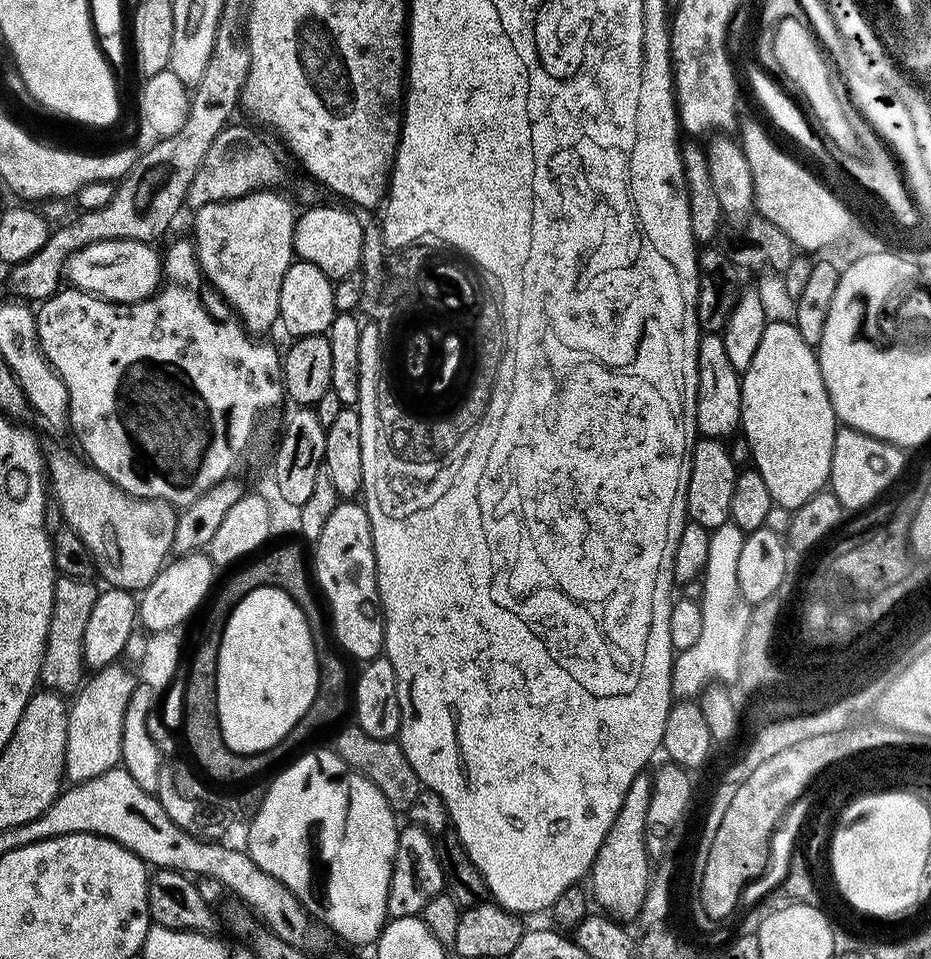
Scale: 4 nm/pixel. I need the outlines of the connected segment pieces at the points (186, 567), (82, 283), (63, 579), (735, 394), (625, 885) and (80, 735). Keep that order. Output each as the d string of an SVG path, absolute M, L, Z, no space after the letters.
M201 550L198 552L191 552L185 556L176 556L169 559L161 568L160 572L154 578L154 582L150 582L150 586L146 586L139 593L138 596L138 620L149 633L156 633L160 631L170 631L172 629L179 629L183 620L203 602L204 599L209 599L212 588L212 571L214 565L212 557L207 551Z
M110 239L106 242L91 243L90 246L83 247L82 250L74 253L68 260L68 265L65 268L67 281L73 287L80 288L84 292L91 292L103 300L112 300L123 304L134 304L146 300L153 293L159 291L163 281L163 261L159 251L156 252L154 249L152 244L138 242L134 239Z
M61 575L56 581L50 630L46 638L44 657L40 667L40 679L45 689L61 694L72 694L81 687L82 681L85 679L86 621L90 618L90 610L94 610L94 602L98 595L98 588L95 588L92 583L91 579L75 580L66 575Z
M704 332L698 342L696 379L696 431L701 437L727 441L741 431L741 373L734 370L726 354L726 342L718 332Z
M647 771L640 772L638 778L634 778L634 782L630 783L630 790L626 790L626 798L622 798L622 810L618 810L618 818L614 818L614 826L610 826L610 834L606 834L592 863L591 895L596 895L597 902L605 908L601 909L609 917L620 922L632 922L637 919L647 894L650 857L644 841L644 831L646 810L650 810L651 793L652 776Z
M120 662L95 669L75 693L76 701L71 701L68 709L64 774L72 784L81 784L90 778L98 778L98 774L106 774L106 770L120 764L122 721L126 718L130 694L138 683L137 677L133 673L131 676L127 670L129 671Z

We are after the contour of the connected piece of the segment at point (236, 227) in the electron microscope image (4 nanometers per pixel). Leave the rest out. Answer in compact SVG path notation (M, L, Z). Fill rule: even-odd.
M257 190L235 200L216 200L201 203L196 217L192 220L191 239L196 246L196 260L201 273L209 285L220 291L220 296L237 312L239 323L252 334L268 334L280 318L280 299L282 298L282 278L292 265L294 253L294 226L298 215L295 203L291 204L280 190Z

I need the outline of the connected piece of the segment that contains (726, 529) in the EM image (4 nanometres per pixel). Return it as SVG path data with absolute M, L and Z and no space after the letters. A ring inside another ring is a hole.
M726 523L710 532L710 558L702 577L704 589L698 593L702 610L702 634L690 650L679 653L672 662L672 694L676 698L696 698L713 682L739 681L740 663L750 626L753 605L738 590L738 557L746 533L734 523Z

